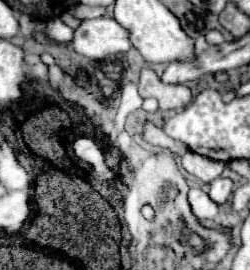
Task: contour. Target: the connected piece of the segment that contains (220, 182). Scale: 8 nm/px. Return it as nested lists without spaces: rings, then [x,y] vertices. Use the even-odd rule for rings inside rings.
[[[218,177],[210,183],[210,193],[212,201],[216,203],[224,203],[228,201],[228,197],[232,195],[232,179],[226,179],[226,177]]]

